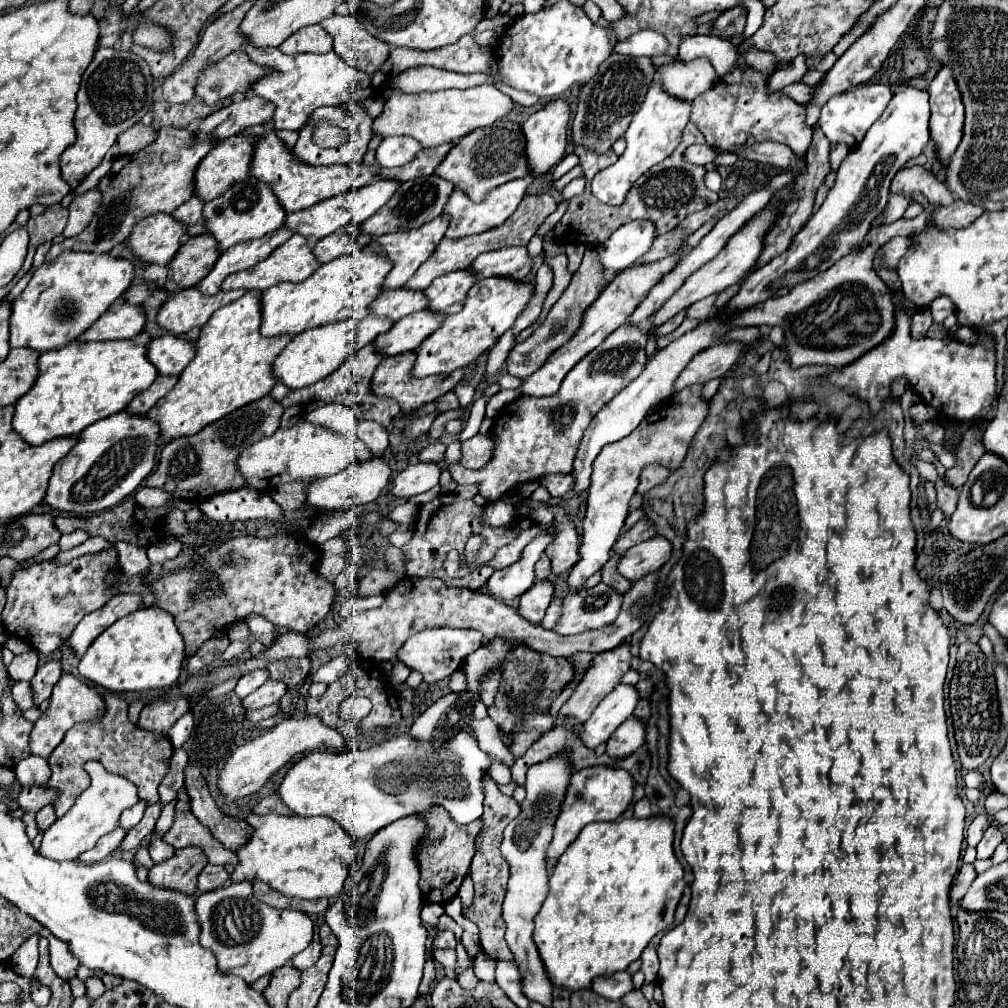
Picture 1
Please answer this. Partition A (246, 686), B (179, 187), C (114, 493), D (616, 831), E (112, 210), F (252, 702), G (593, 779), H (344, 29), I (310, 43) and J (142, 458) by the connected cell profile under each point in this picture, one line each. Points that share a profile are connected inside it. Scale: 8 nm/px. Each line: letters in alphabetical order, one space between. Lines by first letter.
A
B E
C J
D
F
G
H
I

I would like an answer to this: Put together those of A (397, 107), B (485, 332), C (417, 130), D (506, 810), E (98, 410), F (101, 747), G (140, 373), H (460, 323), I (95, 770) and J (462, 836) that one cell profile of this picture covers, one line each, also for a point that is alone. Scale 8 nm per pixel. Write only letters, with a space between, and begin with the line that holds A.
A C
B H
D
E G
F
I
J

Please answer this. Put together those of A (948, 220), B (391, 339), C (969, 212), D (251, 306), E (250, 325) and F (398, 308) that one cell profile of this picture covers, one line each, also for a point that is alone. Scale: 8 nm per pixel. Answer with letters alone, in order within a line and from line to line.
A C
B
D E
F

